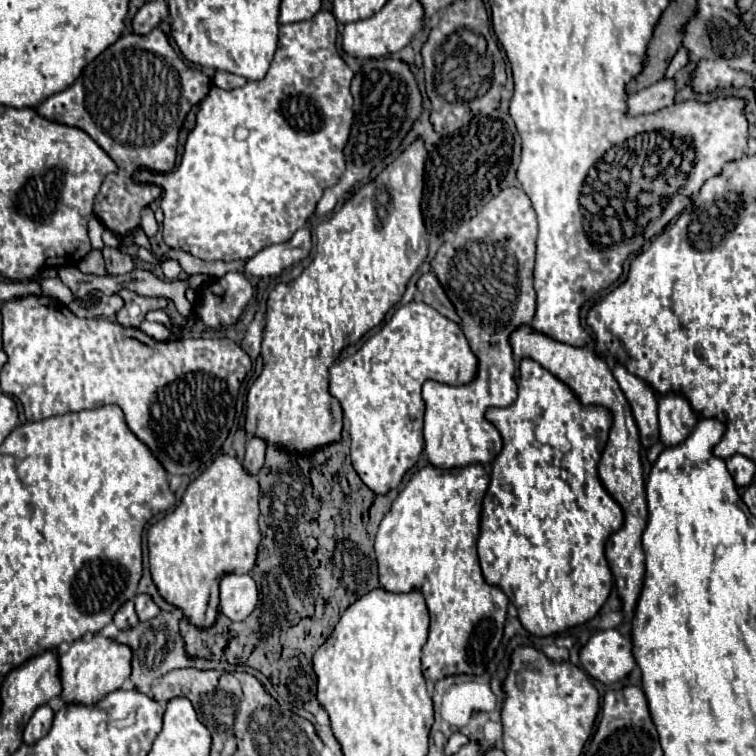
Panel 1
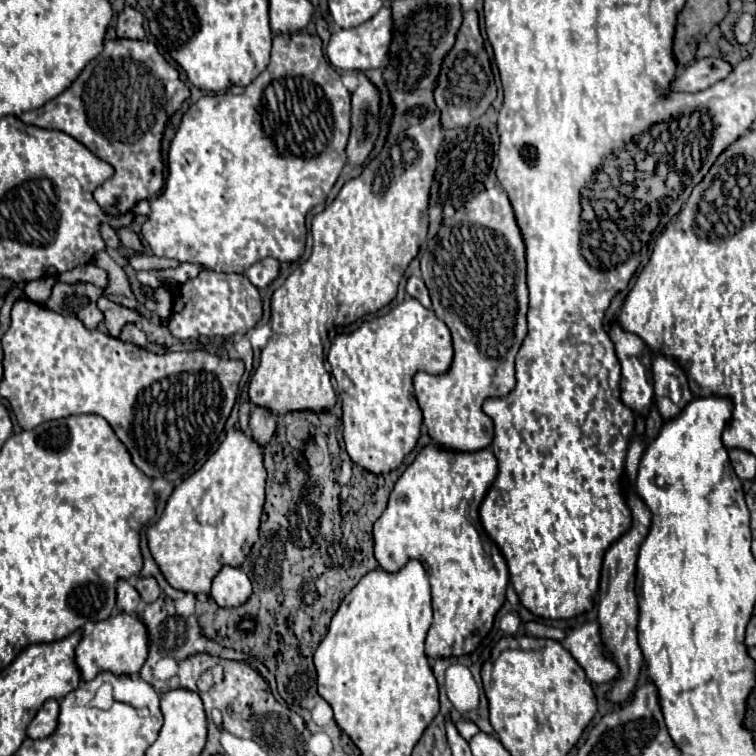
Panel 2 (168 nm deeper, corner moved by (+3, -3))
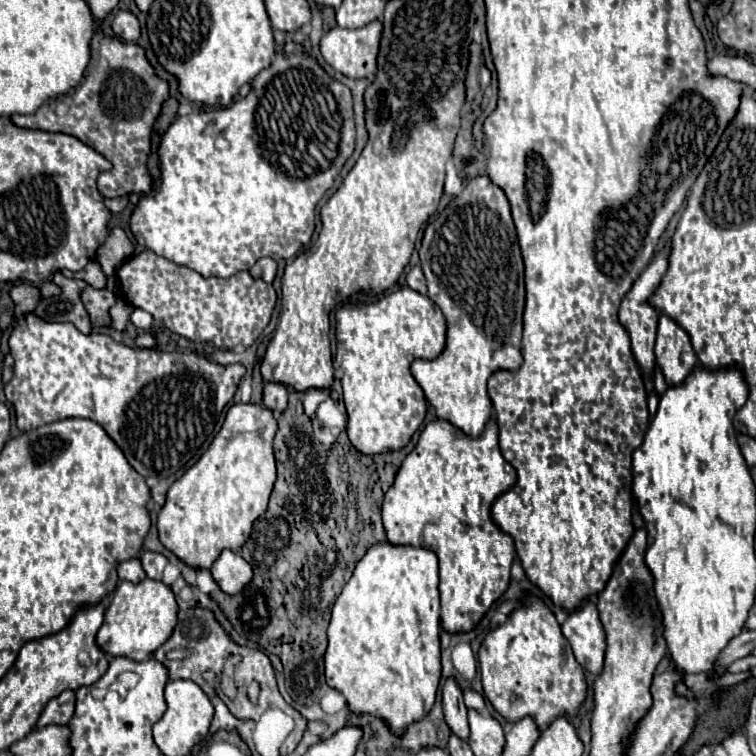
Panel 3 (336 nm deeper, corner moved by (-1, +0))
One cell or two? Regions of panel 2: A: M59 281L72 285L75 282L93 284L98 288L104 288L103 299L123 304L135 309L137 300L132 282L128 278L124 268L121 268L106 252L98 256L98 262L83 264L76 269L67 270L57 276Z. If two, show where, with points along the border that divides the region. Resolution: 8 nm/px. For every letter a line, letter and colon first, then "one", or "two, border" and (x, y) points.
A: two, border (95, 263), (107, 272), (108, 280), (102, 286)

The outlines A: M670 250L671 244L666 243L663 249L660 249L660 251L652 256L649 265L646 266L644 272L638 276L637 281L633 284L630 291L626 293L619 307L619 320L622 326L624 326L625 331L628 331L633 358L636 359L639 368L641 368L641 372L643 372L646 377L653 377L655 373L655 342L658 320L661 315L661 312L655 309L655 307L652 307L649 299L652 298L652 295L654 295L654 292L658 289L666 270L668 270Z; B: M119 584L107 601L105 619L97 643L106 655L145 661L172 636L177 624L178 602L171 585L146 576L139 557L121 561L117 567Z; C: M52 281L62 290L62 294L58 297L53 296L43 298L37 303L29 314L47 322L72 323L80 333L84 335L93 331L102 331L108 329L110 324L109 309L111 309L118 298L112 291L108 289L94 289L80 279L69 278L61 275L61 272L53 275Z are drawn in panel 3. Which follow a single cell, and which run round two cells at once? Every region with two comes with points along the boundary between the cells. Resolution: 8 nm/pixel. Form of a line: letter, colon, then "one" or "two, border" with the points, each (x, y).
A: one
B: two, border (147, 576), (137, 582), (124, 579), (120, 581)
C: two, border (86, 284), (81, 290), (80, 297), (89, 317), (91, 327), (94, 330)

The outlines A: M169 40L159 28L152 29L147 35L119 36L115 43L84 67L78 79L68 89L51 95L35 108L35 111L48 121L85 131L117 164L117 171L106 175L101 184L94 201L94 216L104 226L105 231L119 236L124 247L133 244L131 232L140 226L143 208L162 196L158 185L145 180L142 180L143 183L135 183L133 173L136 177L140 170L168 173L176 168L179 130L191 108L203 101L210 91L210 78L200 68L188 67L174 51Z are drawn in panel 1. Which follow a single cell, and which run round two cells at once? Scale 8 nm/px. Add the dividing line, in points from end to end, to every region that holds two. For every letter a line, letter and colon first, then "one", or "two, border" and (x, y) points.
A: one

